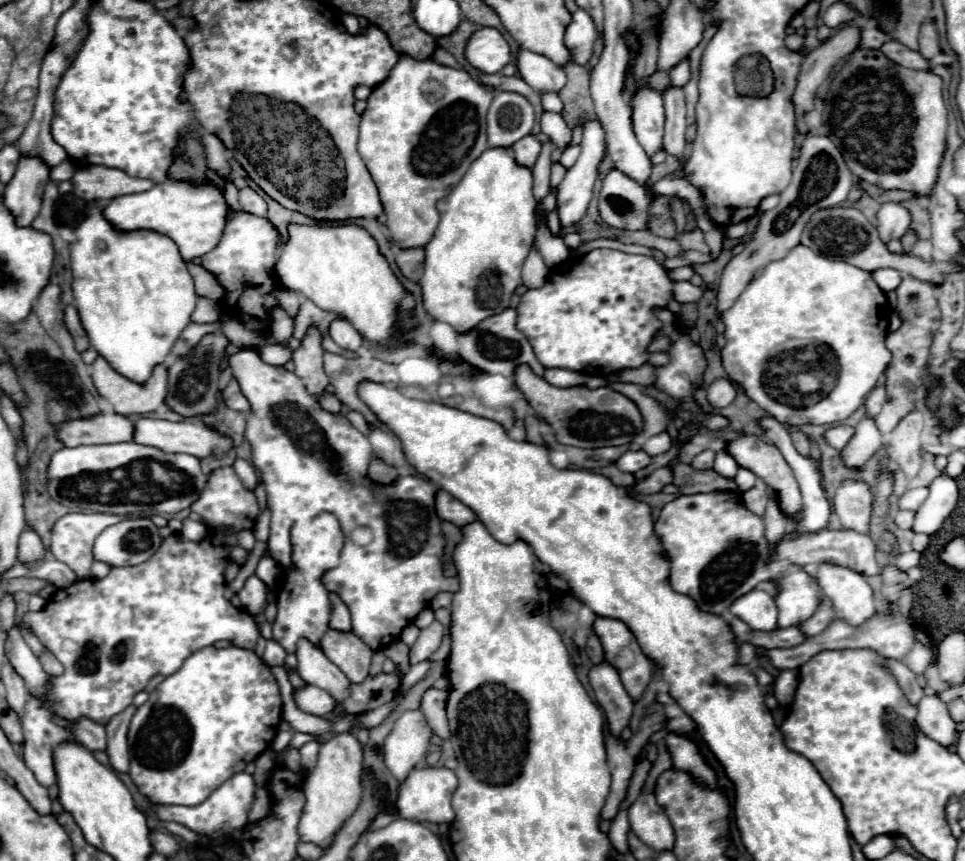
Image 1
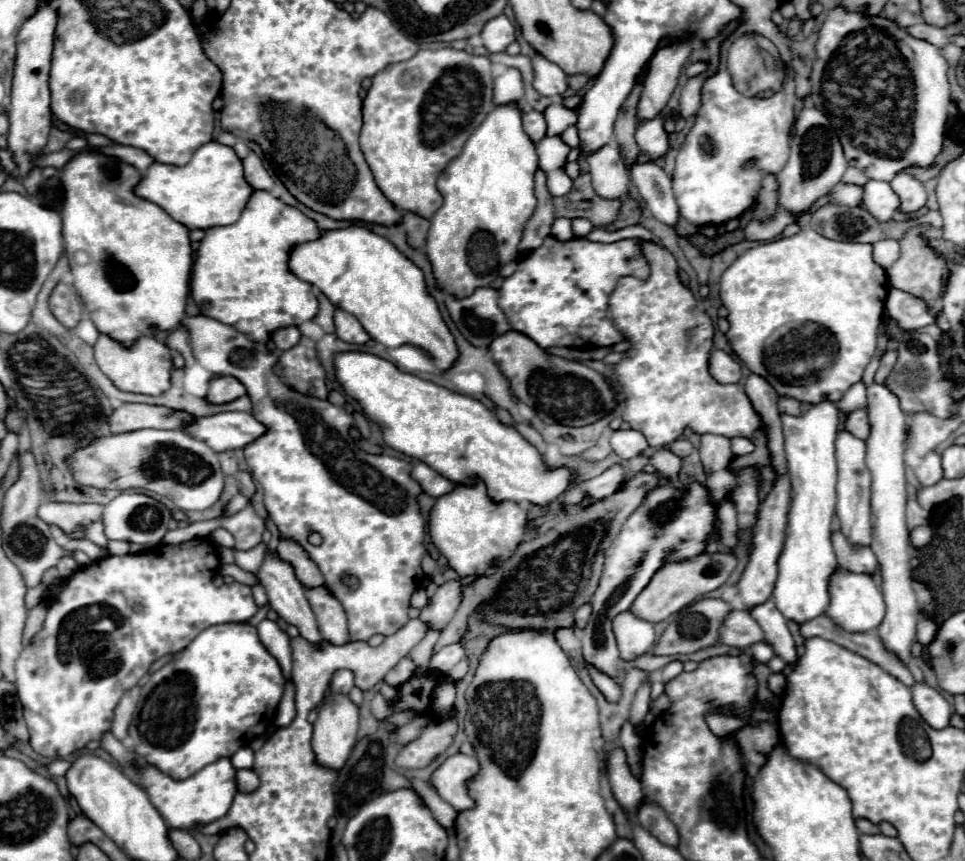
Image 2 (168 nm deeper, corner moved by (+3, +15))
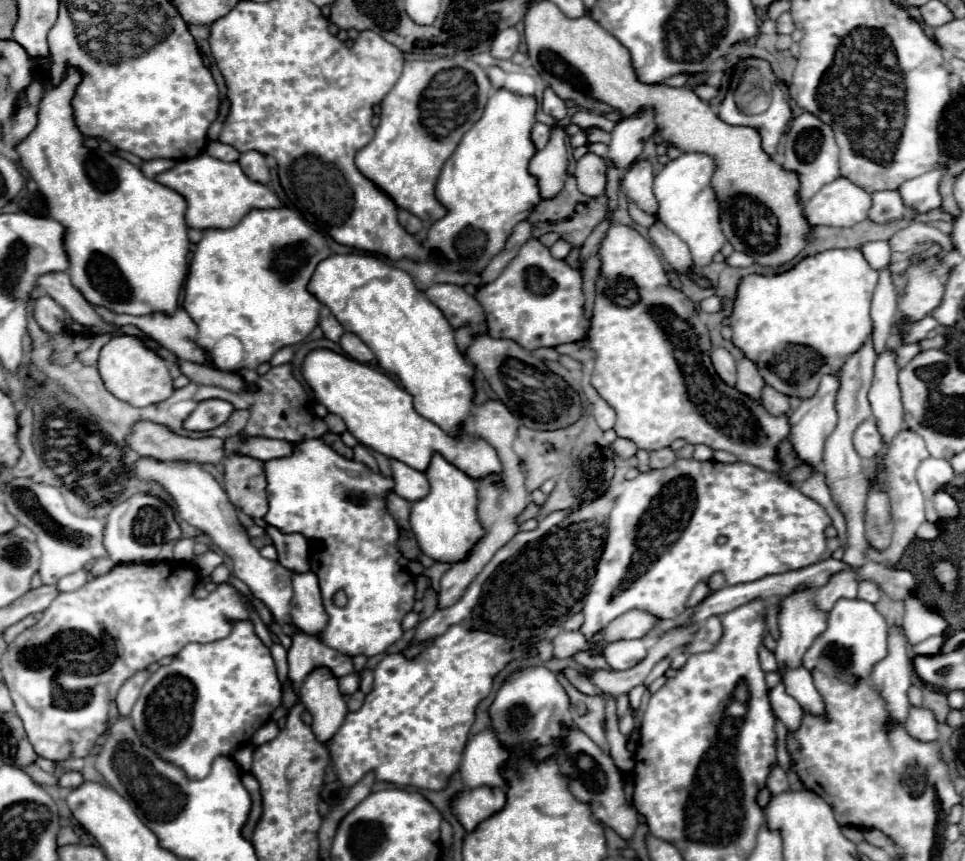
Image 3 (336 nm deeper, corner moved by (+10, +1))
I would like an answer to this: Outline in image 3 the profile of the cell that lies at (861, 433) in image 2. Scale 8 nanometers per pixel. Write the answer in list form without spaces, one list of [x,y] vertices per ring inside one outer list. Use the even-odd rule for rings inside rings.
[[[872,419],[864,421],[856,433],[854,433],[854,447],[858,451],[860,457],[876,457],[880,453],[880,449],[884,447],[882,437],[876,429],[876,423]]]

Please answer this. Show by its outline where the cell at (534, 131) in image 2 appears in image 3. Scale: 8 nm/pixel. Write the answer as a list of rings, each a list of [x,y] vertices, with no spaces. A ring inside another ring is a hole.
[[[534,123],[530,139],[532,139],[532,143],[534,143],[536,149],[542,149],[542,147],[546,145],[548,135],[550,135],[550,127],[548,127],[548,125],[544,125],[544,123]]]

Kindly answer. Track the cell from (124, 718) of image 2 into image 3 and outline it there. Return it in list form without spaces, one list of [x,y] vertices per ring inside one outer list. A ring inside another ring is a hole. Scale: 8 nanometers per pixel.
[[[140,671],[120,687],[120,691],[116,695],[116,707],[118,707],[118,715],[120,717],[128,717],[130,715],[130,711],[132,711],[136,699],[138,699],[146,679],[148,679],[148,671]]]

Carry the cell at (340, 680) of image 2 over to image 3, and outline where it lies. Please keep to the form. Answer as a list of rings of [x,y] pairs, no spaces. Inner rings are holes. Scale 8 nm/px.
[[[354,673],[354,675],[346,675],[346,677],[342,677],[340,681],[338,681],[338,685],[340,685],[340,691],[342,691],[342,695],[352,695],[356,689],[358,689],[358,675]]]

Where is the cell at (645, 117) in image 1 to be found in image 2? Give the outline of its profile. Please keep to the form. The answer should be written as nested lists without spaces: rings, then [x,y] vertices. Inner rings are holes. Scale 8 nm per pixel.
[[[657,117],[657,121],[645,121],[645,125],[639,125],[635,141],[639,145],[639,151],[649,155],[649,161],[661,159],[669,151],[669,139],[667,131],[663,129],[663,119]]]

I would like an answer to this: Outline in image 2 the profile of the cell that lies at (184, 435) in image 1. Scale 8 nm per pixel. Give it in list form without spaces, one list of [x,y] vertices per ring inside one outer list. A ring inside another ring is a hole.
[[[219,413],[211,417],[195,417],[193,425],[185,429],[215,453],[243,449],[251,441],[267,433],[267,427],[251,413]]]

